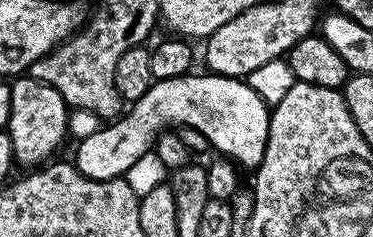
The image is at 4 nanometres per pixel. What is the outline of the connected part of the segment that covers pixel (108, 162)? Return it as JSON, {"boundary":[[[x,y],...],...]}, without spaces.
{"boundary":[[[191,72],[172,80],[153,82],[148,92],[133,102],[125,113],[92,132],[92,136],[81,139],[77,143],[78,155],[72,158],[78,171],[92,180],[121,178],[140,156],[151,153],[159,134],[179,126],[191,126],[196,132],[204,132],[211,147],[239,167],[256,168],[268,140],[268,102],[266,106],[265,100],[249,86],[249,81],[201,73]]]}

